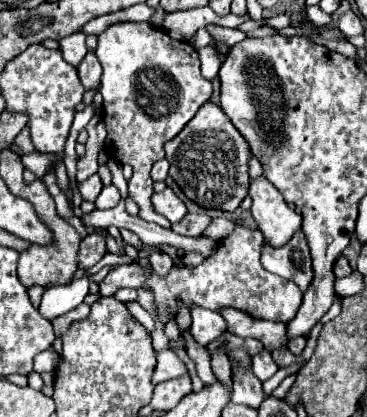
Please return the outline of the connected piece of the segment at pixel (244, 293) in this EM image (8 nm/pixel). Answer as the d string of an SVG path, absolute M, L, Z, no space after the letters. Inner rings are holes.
M236 226L236 230L218 242L218 252L210 258L206 258L196 268L172 268L166 278L160 278L152 272L148 278L146 272L138 264L118 264L112 266L108 276L100 284L102 296L112 296L120 288L140 288L150 286L156 296L156 306L160 320L166 322L168 312L176 314L176 298L182 298L186 306L198 304L210 310L218 310L222 306L232 306L238 310L244 310L256 318L262 320L276 320L276 322L290 322L300 304L302 304L302 292L296 288L296 284L264 270L260 264L260 252L264 248L264 238L258 230L250 230L244 226Z

